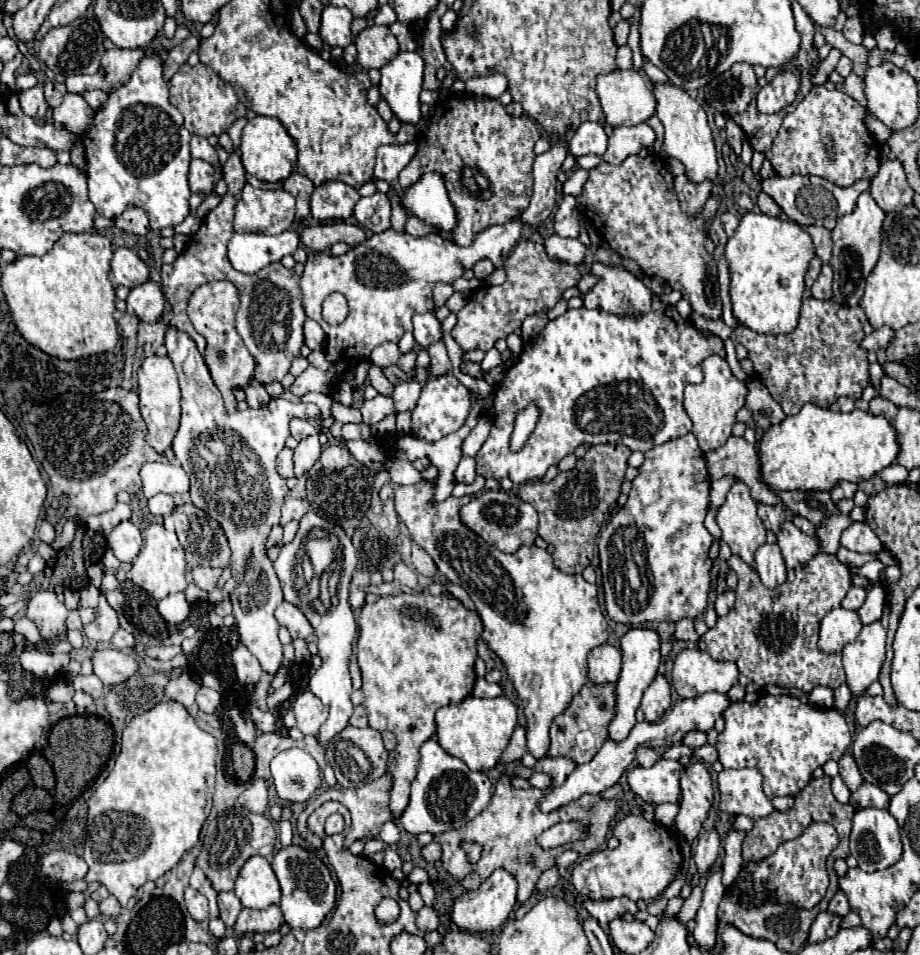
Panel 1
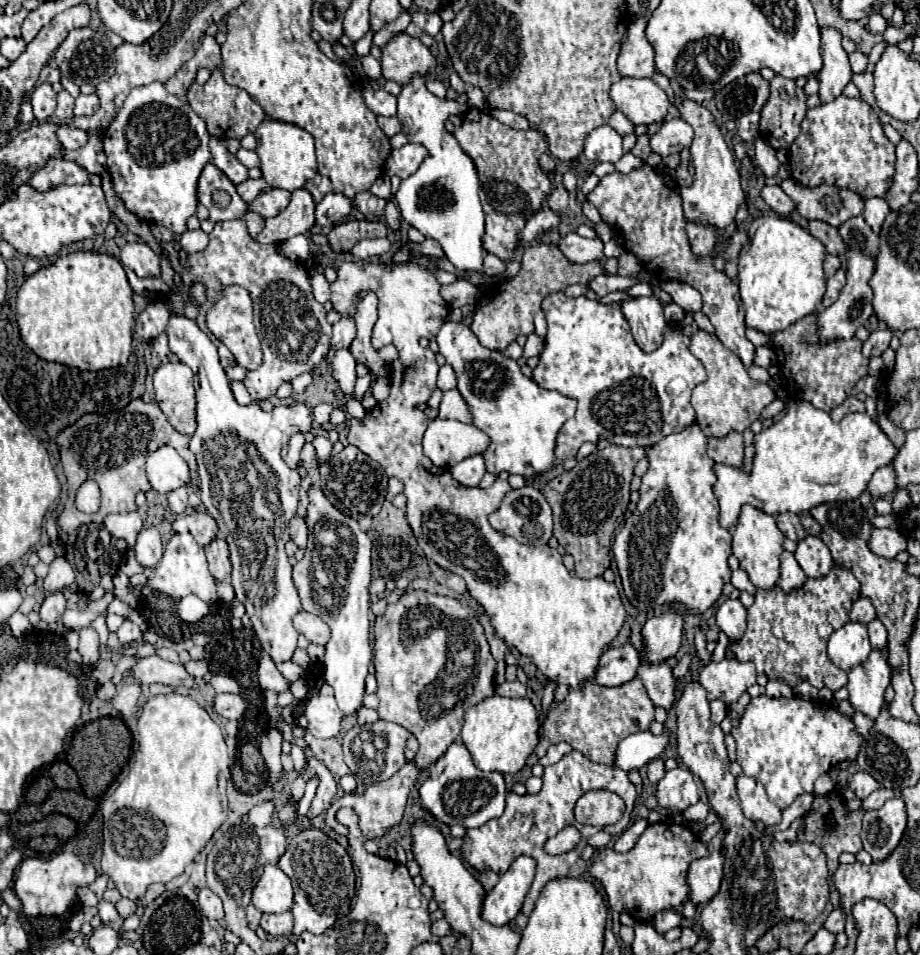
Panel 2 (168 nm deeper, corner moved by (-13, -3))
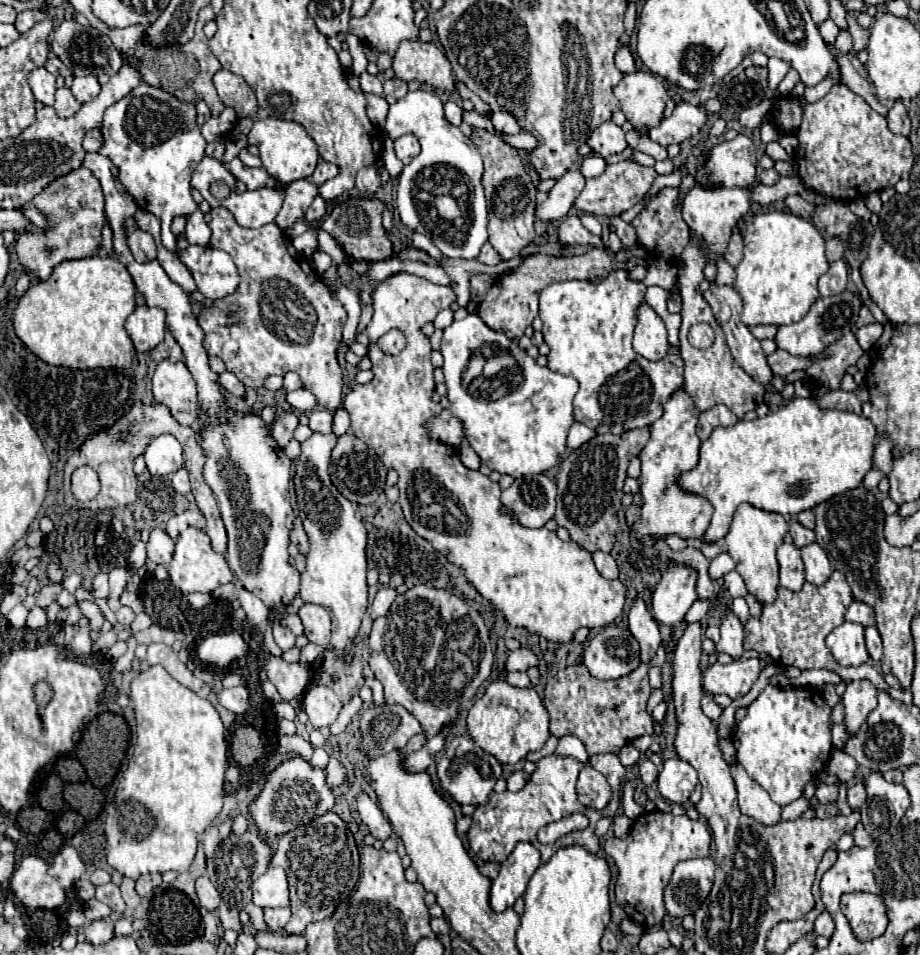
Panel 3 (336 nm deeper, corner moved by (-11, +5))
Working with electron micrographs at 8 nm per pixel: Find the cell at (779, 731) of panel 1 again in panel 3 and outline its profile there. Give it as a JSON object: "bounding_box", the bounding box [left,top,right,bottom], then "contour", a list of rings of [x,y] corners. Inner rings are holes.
{"bounding_box":[734,686,832,806],"contour":[[[766,686],[760,696],[748,706],[748,714],[744,720],[740,720],[734,728],[734,748],[736,748],[736,760],[738,764],[744,766],[748,776],[756,780],[768,794],[770,798],[786,806],[794,802],[796,798],[802,796],[804,786],[812,782],[826,766],[830,752],[832,752],[832,738],[830,738],[830,712],[832,708],[824,702],[820,690],[816,688],[778,688],[778,686]]]}

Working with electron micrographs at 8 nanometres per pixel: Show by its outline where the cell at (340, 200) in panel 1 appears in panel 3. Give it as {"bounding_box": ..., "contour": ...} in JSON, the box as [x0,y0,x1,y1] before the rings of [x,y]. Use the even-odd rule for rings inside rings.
{"bounding_box":[304,196,328,222],"contour":[[[316,196],[314,198],[314,202],[310,204],[310,208],[306,210],[306,214],[304,214],[304,218],[306,218],[306,222],[316,222],[316,220],[322,220],[324,216],[326,216],[326,210],[328,210],[328,204],[320,198],[320,196]]]}

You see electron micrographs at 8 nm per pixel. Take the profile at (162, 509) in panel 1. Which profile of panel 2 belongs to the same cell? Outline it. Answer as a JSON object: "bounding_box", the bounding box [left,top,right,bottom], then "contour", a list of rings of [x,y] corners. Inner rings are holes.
{"bounding_box":[168,486,188,514],"contour":[[[182,486],[174,492],[170,492],[168,494],[168,504],[170,504],[172,514],[182,514],[188,508],[188,488]]]}

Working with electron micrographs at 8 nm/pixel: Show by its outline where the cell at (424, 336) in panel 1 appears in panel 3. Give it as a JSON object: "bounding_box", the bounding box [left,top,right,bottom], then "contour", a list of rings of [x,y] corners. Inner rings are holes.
{"bounding_box":[442,314,578,478],"contour":[[[468,314],[464,320],[454,320],[448,328],[444,328],[442,338],[442,354],[444,354],[444,384],[446,384],[446,398],[450,402],[450,412],[462,422],[464,436],[474,452],[480,456],[482,464],[490,470],[500,474],[510,474],[512,478],[518,476],[532,476],[558,466],[566,454],[566,436],[574,422],[574,408],[572,400],[578,392],[578,382],[572,376],[564,376],[560,372],[550,370],[548,366],[538,366],[534,358],[530,358],[516,340],[510,340],[504,332],[496,332],[488,328],[478,314]],[[474,354],[482,354],[484,360],[496,360],[500,364],[498,370],[488,378],[480,374],[474,380],[466,380],[466,370]]]}

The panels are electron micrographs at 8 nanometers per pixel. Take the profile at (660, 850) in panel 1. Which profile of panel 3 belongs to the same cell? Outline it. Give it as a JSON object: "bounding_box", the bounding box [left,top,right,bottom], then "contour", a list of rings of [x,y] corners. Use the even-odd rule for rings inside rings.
{"bounding_box":[604,810,710,928],"contour":[[[660,810],[644,812],[632,824],[624,840],[610,838],[604,844],[604,852],[614,860],[618,868],[616,880],[616,902],[624,908],[628,918],[644,928],[658,928],[664,910],[664,888],[680,860],[706,858],[710,852],[710,830],[704,820],[690,820],[686,814],[674,816]]]}

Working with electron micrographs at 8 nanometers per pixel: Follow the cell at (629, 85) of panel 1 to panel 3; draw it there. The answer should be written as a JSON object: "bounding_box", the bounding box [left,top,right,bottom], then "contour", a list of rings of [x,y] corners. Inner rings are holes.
{"bounding_box":[614,72,666,128],"contour":[[[650,72],[626,74],[614,88],[614,96],[628,122],[634,128],[656,128],[662,122],[666,108],[666,88],[660,78]]]}

